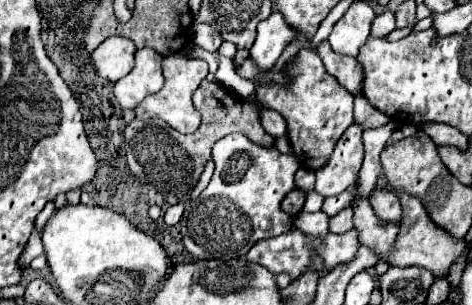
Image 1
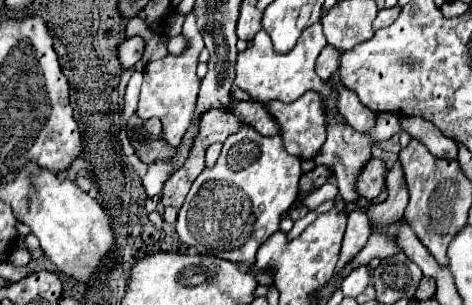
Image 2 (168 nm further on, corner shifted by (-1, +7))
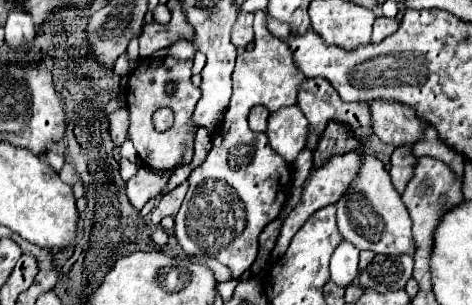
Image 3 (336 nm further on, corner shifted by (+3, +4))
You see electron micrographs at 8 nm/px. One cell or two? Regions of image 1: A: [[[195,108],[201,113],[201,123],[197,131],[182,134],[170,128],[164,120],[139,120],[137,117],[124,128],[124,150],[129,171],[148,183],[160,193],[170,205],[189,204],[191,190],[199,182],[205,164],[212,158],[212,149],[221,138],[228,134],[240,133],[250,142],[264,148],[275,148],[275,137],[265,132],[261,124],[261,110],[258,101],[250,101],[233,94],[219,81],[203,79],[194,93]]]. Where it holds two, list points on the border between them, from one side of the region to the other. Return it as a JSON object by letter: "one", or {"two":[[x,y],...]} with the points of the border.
{"A":"one"}

